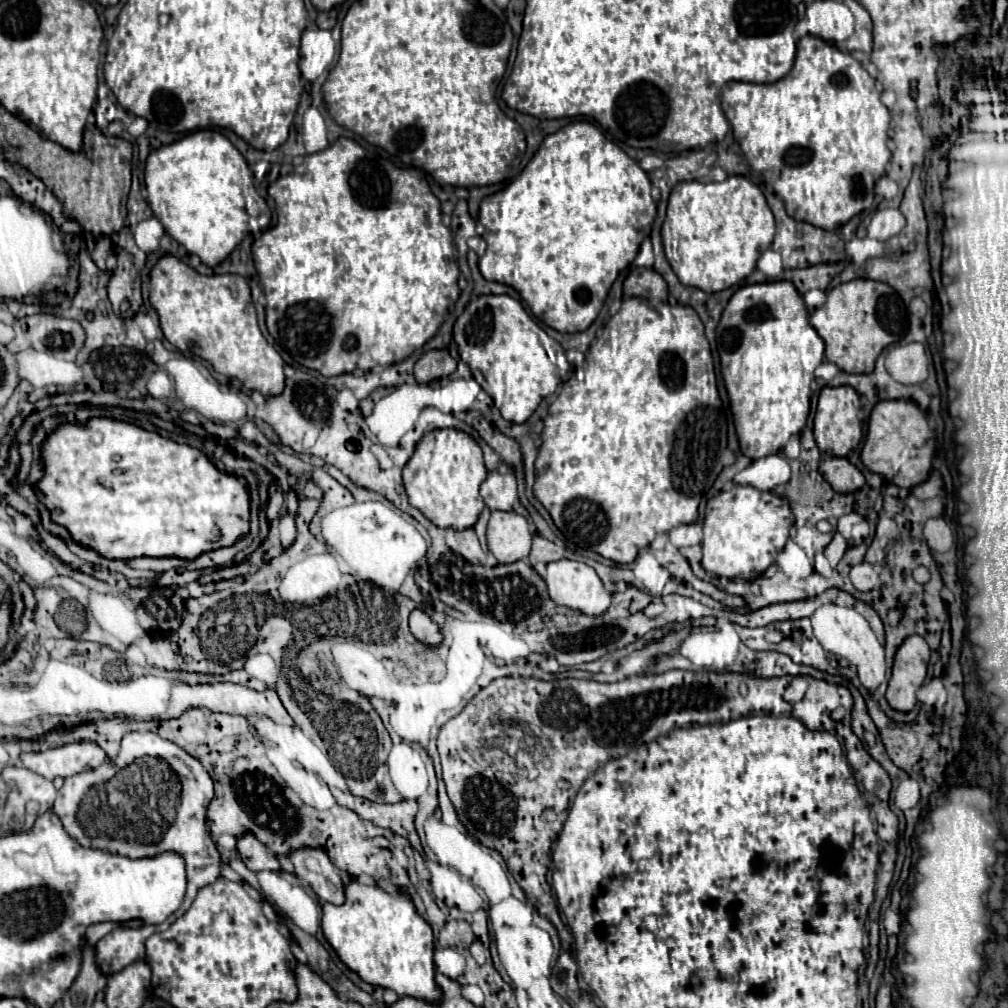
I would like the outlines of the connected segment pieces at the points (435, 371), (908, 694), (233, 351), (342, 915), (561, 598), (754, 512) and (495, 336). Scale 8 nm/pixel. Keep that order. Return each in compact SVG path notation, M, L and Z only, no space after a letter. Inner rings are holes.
M428 351L422 359L418 359L414 367L414 377L418 383L430 383L434 379L448 377L456 371L456 361L448 351Z
M920 635L908 637L896 651L886 699L896 711L910 711L916 705L916 691L924 683L930 649Z
M164 255L158 265L150 273L150 303L158 311L162 331L166 339L180 349L182 353L190 353L206 359L216 373L226 377L236 377L246 389L258 391L264 397L278 397L284 391L284 361L280 353L268 345L264 339L258 321L256 309L250 297L250 287L240 275L212 275L202 277L192 267L184 265L172 255Z
M356 879L344 885L344 903L332 905L322 903L322 931L340 959L356 971L366 983L392 989L400 997L420 997L424 1001L436 1001L440 997L440 989L436 989L434 977L434 937L432 927L418 915L412 897L398 889L396 893L388 893L378 885L362 885Z
M560 559L554 563L548 563L548 571L546 571L546 585L548 585L548 593L550 599L556 605L580 611L584 615L602 615L608 607L610 607L610 595L606 593L600 577L596 575L596 571L592 567L588 567L586 563L578 563L578 561L568 561L568 559Z
M734 485L706 503L702 567L716 577L746 581L760 577L784 549L792 523L794 517L786 499L748 485Z
M508 295L474 297L454 323L454 341L460 359L472 369L472 377L494 399L500 415L512 423L526 423L538 403L557 390L561 381L559 373L568 373L571 370L561 345L544 333L544 329L538 327L538 323L522 309L522 305Z

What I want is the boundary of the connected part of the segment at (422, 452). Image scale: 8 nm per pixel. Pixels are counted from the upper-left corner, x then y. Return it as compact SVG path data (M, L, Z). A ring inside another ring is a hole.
M442 429L424 435L416 445L414 457L404 467L404 487L410 499L410 505L420 509L426 519L436 527L464 531L476 525L484 501L478 493L488 471L480 447L466 433L456 433L454 429Z

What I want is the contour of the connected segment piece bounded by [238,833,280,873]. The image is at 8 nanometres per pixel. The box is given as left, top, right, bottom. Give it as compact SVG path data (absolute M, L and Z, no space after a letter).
M250 833L238 839L238 853L240 853L240 859L244 861L244 865L254 873L264 871L264 869L280 871L278 859L274 855L270 855L266 851L266 847L260 845L260 841L256 841L256 837L252 837Z

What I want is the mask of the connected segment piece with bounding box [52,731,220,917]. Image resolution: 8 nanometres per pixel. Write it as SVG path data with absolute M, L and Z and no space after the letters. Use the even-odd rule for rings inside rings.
M132 731L124 735L120 753L114 761L105 761L95 770L66 777L62 789L56 795L52 809L60 817L66 833L82 847L98 849L98 851L106 851L112 855L130 857L130 859L156 857L164 851L178 853L184 859L186 879L188 879L186 897L180 909L176 911L176 917L180 917L194 901L198 889L214 883L220 877L220 853L216 851L214 841L206 833L206 809L212 797L214 797L212 779L208 771L200 765L200 761L196 761L184 749L180 749L172 741L162 739L156 733Z

